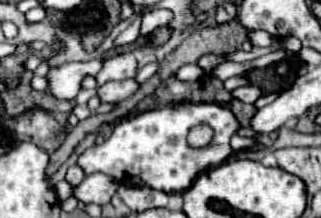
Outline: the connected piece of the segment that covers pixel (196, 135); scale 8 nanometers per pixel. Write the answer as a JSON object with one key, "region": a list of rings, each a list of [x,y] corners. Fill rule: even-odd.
{"region":[[[198,125],[198,127],[192,127],[192,129],[190,129],[188,145],[192,145],[192,147],[204,147],[204,145],[210,143],[210,139],[212,139],[212,131],[210,131],[210,127],[206,127],[206,125]]]}

